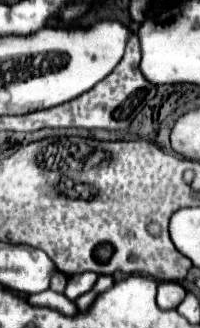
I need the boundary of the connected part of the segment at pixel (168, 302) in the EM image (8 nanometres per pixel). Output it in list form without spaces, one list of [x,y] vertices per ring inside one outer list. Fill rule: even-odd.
[[[160,282],[158,284],[158,306],[162,310],[172,310],[178,308],[178,304],[184,300],[184,288],[178,282]]]

